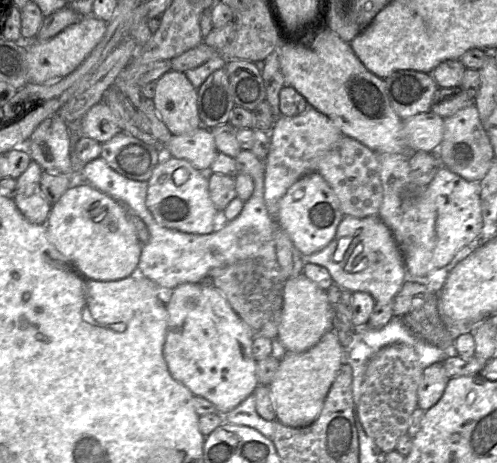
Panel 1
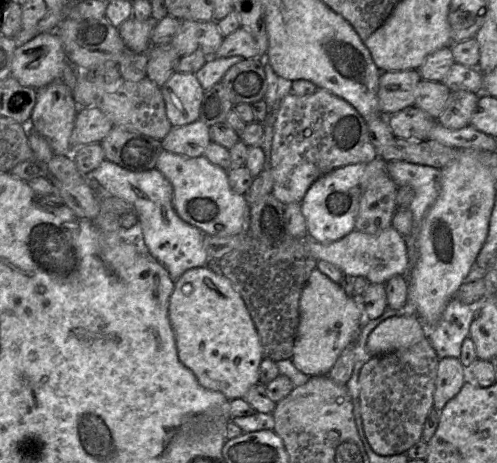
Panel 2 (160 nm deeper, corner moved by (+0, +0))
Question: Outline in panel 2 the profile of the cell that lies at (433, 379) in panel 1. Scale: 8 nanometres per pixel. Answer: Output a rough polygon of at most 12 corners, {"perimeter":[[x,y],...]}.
{"perimeter":[[459,359],[439,360],[433,408],[460,392],[467,371]]}

